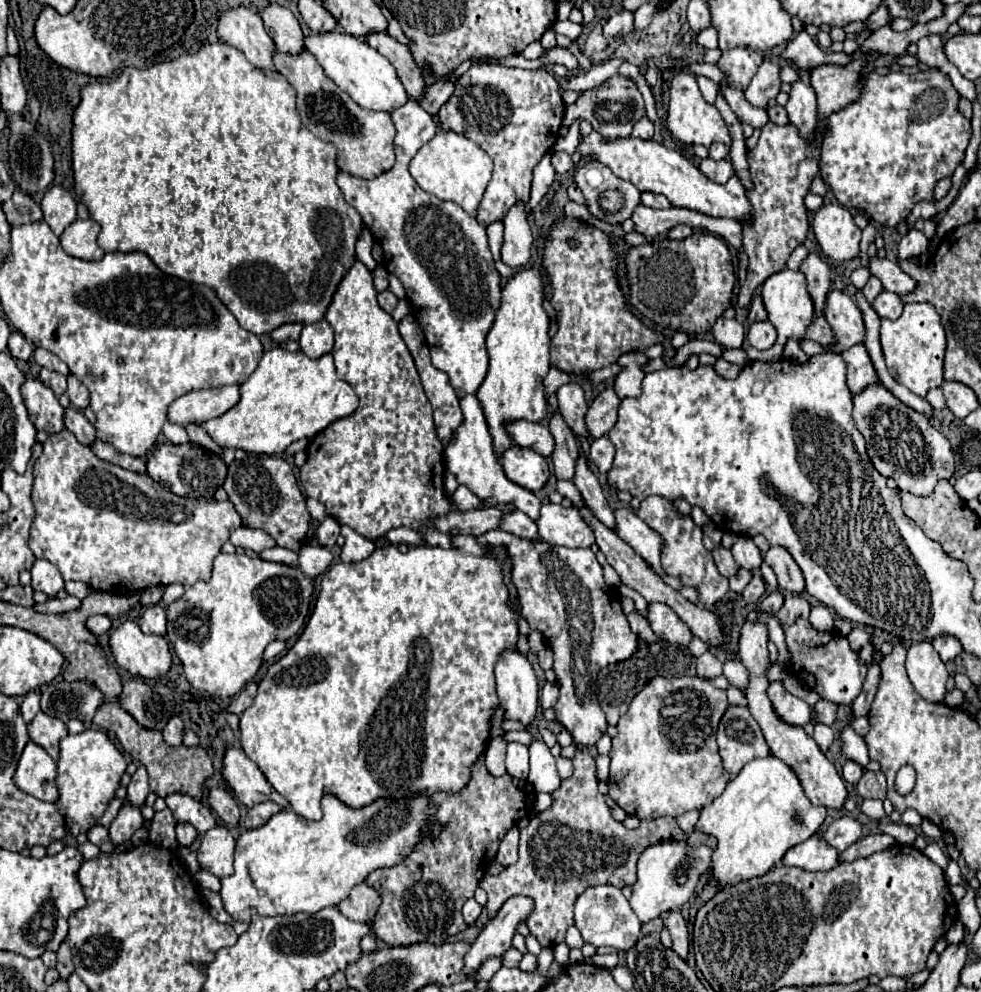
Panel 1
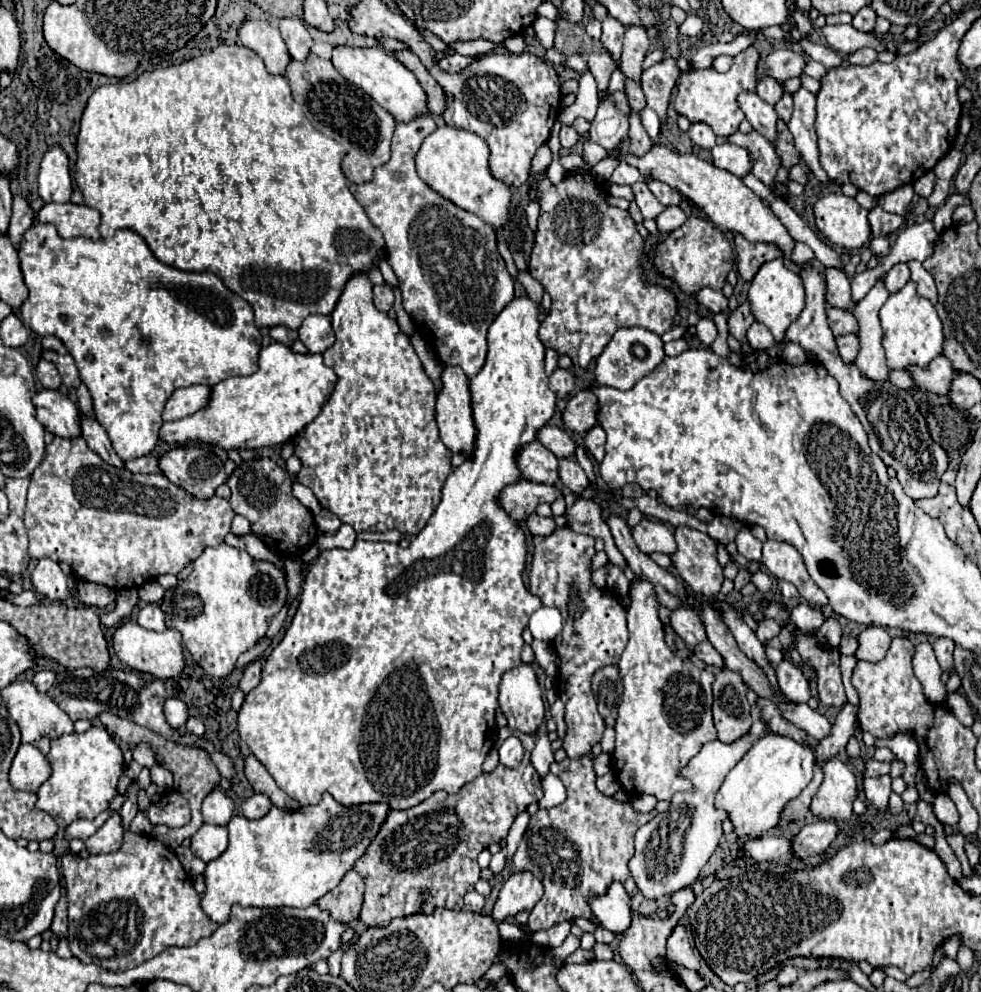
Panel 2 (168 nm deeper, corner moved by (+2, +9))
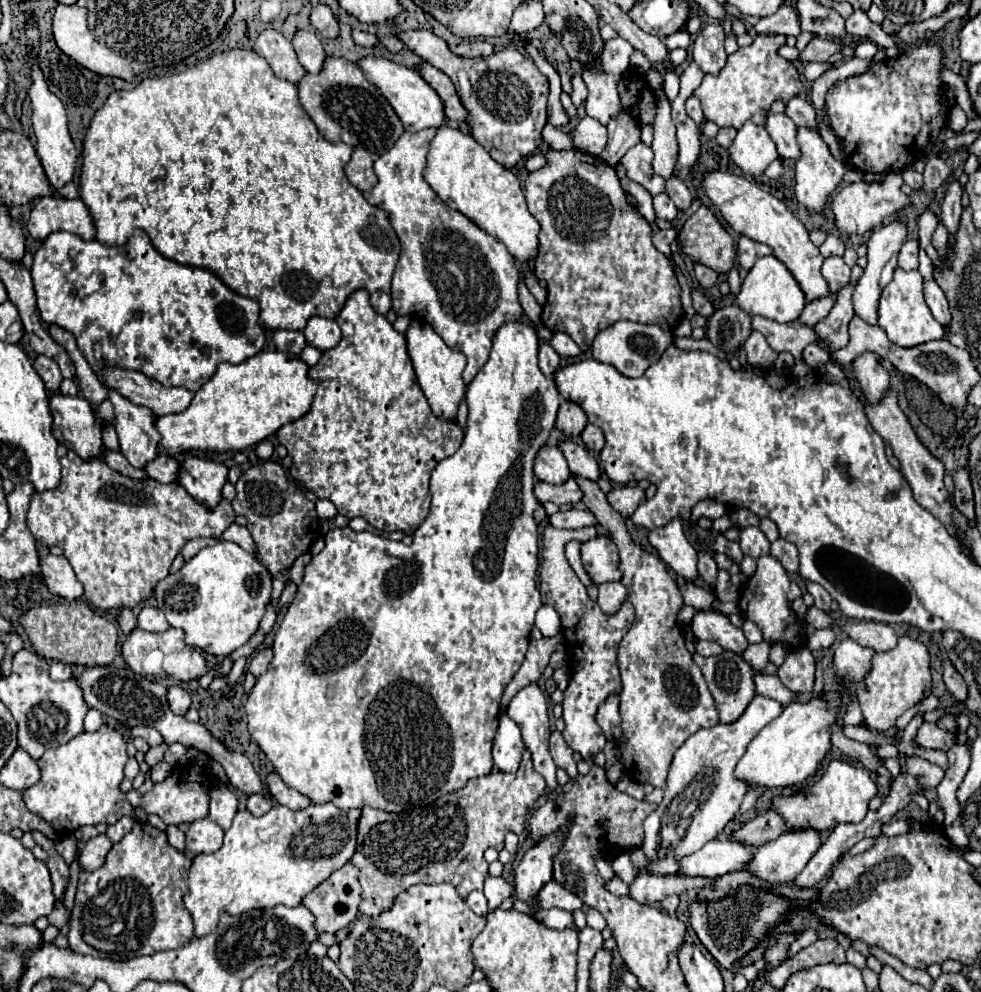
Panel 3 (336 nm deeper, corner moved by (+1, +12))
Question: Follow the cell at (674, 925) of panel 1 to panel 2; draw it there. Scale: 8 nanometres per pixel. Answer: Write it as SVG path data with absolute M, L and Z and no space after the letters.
M677 925L667 941L667 957L681 965L681 967L687 967L687 969L693 969L693 971L699 971L699 959L695 957L693 949L691 949L691 943L687 939L687 933L681 925Z

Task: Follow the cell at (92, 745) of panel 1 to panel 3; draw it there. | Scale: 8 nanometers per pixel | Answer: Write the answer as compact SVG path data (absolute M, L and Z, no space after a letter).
M104 724L96 732L82 732L76 738L72 738L68 744L62 744L56 750L46 750L44 752L42 762L40 762L42 778L40 778L40 782L36 786L30 786L28 790L22 792L24 794L24 802L26 802L30 812L40 814L58 832L74 832L76 828L80 828L84 824L100 824L100 822L114 824L122 816L134 812L130 802L126 800L126 796L118 788L122 778L124 778L126 760L128 760L126 742L124 742L122 734L116 732L114 728L110 728L108 724Z

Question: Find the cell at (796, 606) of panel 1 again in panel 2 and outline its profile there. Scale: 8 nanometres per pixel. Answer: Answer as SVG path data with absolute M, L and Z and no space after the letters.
M763 619L763 621L757 621L757 639L763 643L763 647L767 645L767 641L769 639L773 639L773 637L777 637L779 635L779 631L781 631L781 625L777 623L777 621L773 621L773 619Z

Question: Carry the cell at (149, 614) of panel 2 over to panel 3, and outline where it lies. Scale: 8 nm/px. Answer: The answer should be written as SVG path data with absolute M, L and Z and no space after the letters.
M144 606L138 614L138 628L148 630L148 632L164 632L170 628L170 624L164 618L164 612L160 608Z

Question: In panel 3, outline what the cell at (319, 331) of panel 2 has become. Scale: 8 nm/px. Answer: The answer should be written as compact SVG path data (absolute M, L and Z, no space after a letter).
M312 316L304 328L304 336L306 336L306 342L318 350L330 350L334 348L342 334L340 334L340 328L336 324L336 320L330 320L330 318L322 318L322 316Z

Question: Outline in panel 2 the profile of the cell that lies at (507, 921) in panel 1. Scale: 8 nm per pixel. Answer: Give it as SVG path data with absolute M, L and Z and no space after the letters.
M521 871L517 875L511 875L499 891L499 899L493 907L491 917L495 919L495 923L499 923L509 915L533 909L535 903L541 899L541 895L543 895L543 885L531 871Z

